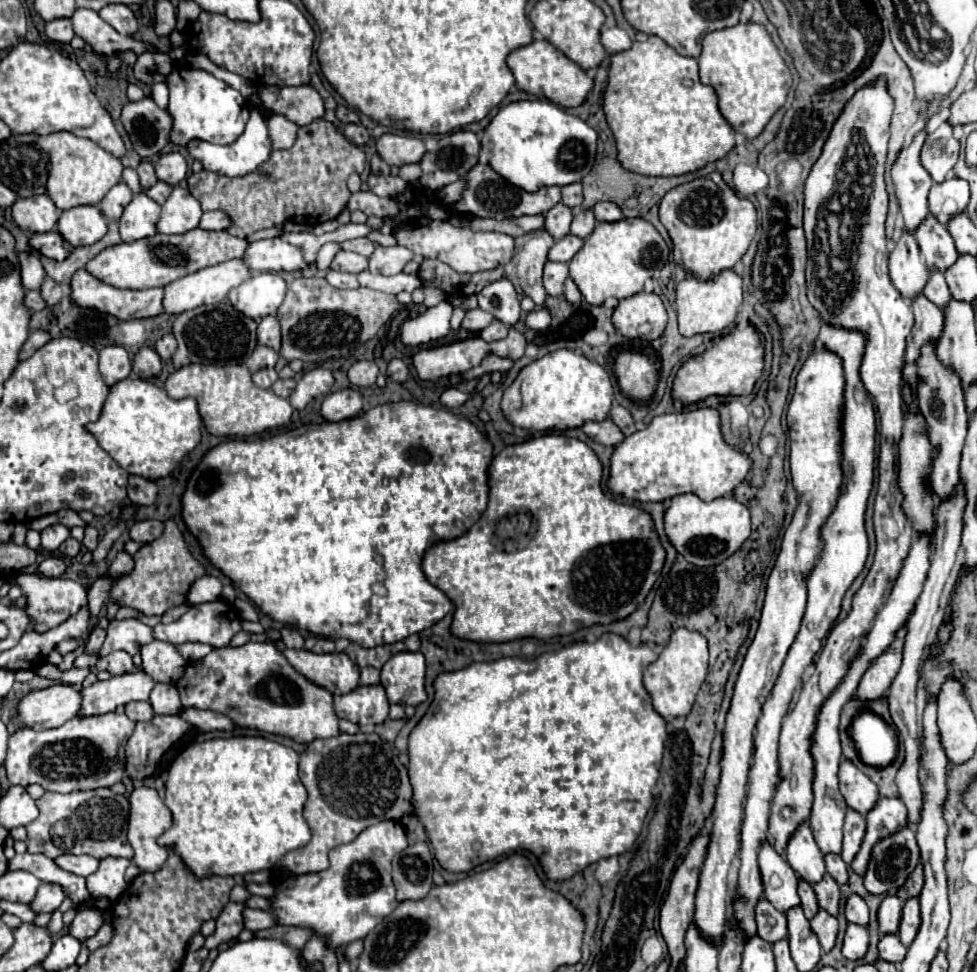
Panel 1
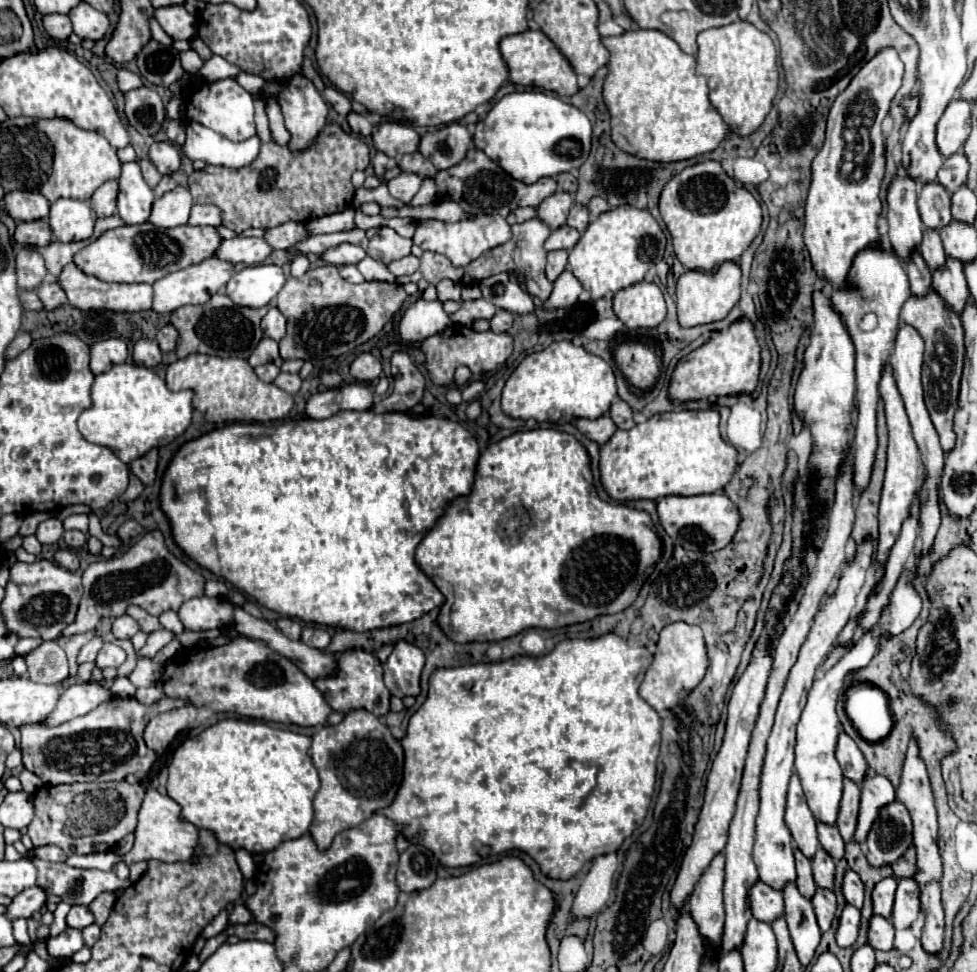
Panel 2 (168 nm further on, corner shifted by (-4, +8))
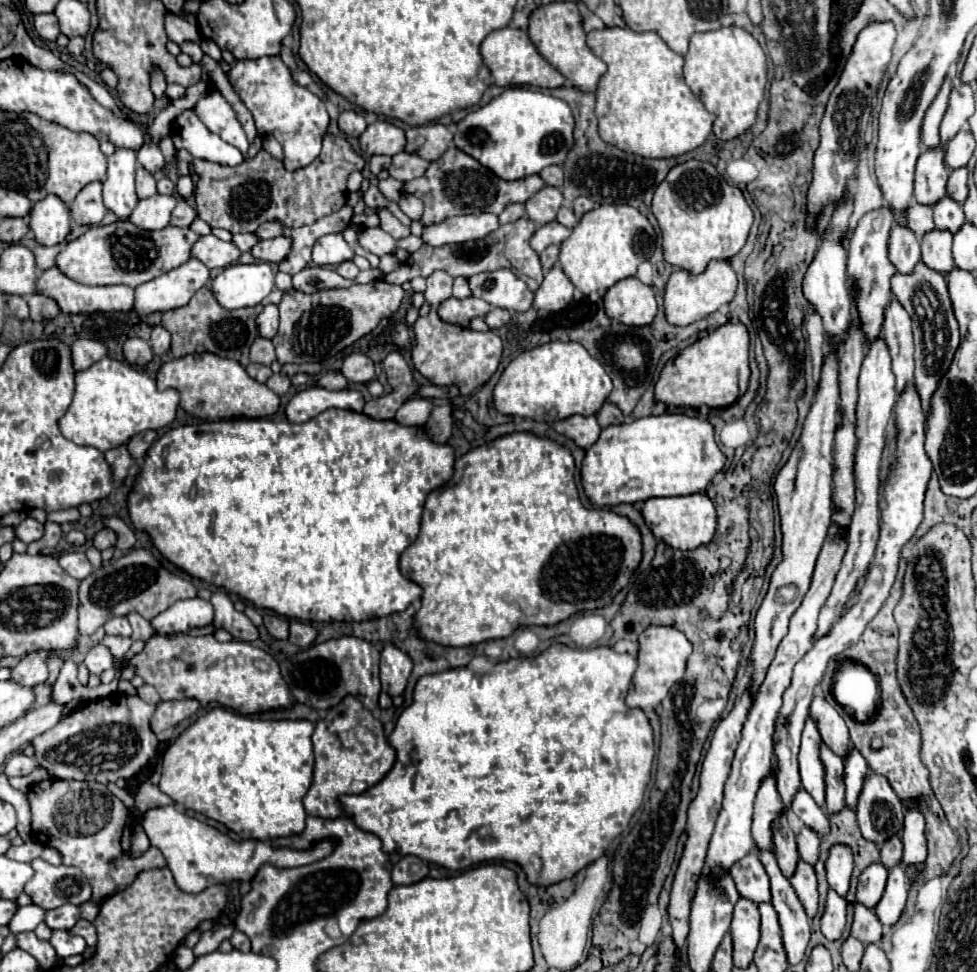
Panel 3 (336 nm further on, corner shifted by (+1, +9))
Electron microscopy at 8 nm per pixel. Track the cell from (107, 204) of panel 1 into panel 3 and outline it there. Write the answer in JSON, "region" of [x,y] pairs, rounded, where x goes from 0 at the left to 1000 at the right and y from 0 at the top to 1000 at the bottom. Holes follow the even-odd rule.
{"region":[[[93,187],[81,198],[81,202],[73,212],[75,226],[79,230],[99,230],[105,226],[105,222],[110,220],[110,214],[105,210],[103,195],[105,195],[103,187]]]}

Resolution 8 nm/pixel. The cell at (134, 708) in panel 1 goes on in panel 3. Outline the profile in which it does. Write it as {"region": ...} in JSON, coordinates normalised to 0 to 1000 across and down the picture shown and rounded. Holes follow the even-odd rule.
{"region":[[[144,706],[144,708],[140,708],[140,716],[144,718],[144,720],[148,720],[148,722],[153,722],[153,724],[163,724],[165,722],[165,718],[163,718],[163,714],[161,714],[161,710],[157,708],[157,706]]]}

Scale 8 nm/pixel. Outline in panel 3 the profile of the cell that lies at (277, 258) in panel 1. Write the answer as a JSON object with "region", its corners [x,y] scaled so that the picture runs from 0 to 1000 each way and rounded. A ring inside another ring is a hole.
{"region":[[[206,243],[206,247],[198,253],[198,265],[206,267],[210,274],[230,276],[232,272],[241,272],[247,263],[247,257],[238,249],[228,249],[222,243]]]}

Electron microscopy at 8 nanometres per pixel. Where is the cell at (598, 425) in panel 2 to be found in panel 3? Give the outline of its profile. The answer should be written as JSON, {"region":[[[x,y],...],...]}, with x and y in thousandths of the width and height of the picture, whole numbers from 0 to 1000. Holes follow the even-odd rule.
{"region":[[[582,428],[574,434],[570,434],[568,442],[586,451],[599,463],[605,461],[615,447],[615,438],[609,428]]]}

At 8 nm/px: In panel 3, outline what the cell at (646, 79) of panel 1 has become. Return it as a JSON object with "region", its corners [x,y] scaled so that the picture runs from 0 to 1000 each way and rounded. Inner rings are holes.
{"region":[[[617,29],[601,35],[601,45],[609,58],[621,66],[621,74],[611,88],[611,111],[615,142],[638,156],[660,163],[691,163],[715,152],[730,134],[732,119],[722,113],[699,80],[701,60],[689,53],[670,33],[648,33],[646,29]]]}

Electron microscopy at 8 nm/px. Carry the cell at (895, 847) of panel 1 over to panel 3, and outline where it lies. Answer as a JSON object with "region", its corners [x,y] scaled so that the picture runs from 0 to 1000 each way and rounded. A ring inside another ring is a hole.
{"region":[[[887,798],[875,835],[883,862],[898,870],[924,854],[924,827],[904,798]]]}

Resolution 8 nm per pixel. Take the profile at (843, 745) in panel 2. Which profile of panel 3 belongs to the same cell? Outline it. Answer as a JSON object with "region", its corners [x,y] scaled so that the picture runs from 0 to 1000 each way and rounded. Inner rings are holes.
{"region":[[[832,718],[830,733],[832,741],[836,741],[836,749],[840,753],[842,763],[861,780],[865,780],[871,772],[869,751],[865,741],[859,737],[859,733],[844,720],[844,718]]]}

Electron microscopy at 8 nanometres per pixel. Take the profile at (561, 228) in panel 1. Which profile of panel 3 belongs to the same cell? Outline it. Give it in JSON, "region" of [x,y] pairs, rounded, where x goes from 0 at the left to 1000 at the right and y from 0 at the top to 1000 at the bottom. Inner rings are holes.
{"region":[[[558,191],[554,193],[554,198],[546,200],[539,208],[537,208],[537,218],[539,222],[550,230],[550,233],[558,233],[564,226],[568,226],[570,216],[576,208],[576,200],[574,195],[566,193],[566,191]]]}

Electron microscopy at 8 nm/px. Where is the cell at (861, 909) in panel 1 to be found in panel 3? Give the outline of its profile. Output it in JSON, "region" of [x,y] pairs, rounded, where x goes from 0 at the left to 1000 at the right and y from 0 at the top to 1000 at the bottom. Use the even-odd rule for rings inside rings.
{"region":[[[863,868],[853,870],[849,885],[844,889],[846,895],[846,907],[849,912],[859,920],[859,922],[867,922],[869,918],[869,909],[871,909],[871,897],[873,897],[873,879],[869,877],[869,872],[865,872]]]}

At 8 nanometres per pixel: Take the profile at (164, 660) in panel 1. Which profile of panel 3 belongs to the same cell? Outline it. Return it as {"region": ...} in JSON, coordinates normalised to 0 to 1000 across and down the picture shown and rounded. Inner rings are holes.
{"region":[[[107,654],[103,660],[116,671],[118,677],[122,677],[124,673],[128,673],[134,667],[134,663],[136,663],[134,656],[122,656],[122,654]]]}

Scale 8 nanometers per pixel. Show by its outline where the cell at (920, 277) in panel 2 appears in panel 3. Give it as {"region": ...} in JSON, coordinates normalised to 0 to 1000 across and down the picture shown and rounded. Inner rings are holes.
{"region":[[[914,233],[910,245],[910,267],[920,282],[932,282],[939,270],[943,270],[943,251],[928,233]]]}

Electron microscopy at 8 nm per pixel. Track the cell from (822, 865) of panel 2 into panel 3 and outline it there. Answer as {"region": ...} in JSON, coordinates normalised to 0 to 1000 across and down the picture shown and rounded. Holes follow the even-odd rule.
{"region":[[[822,852],[816,858],[816,872],[818,872],[818,881],[822,887],[826,887],[828,891],[834,891],[838,885],[838,860],[830,854],[830,852]]]}

